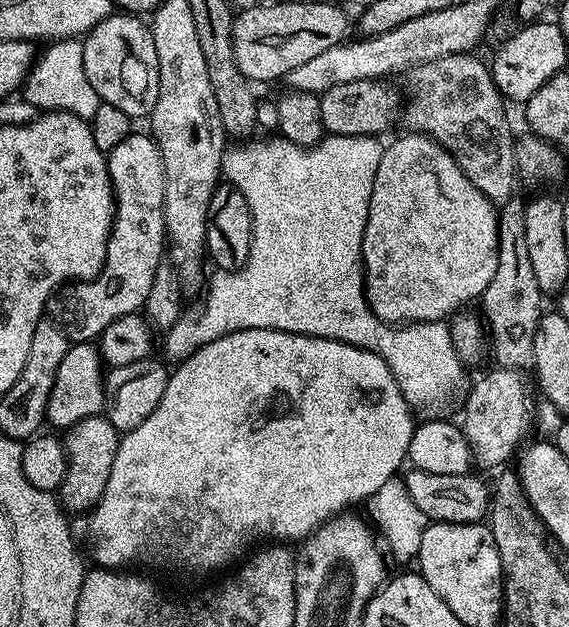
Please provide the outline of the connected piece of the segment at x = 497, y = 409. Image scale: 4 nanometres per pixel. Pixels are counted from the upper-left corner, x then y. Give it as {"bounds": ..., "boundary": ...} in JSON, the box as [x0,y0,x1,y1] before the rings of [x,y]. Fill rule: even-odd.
{"bounds":[459,366,533,469],"boundary":[[[496,366],[490,368],[486,376],[481,376],[474,382],[473,389],[465,400],[465,421],[460,421],[459,427],[467,438],[474,461],[485,468],[500,469],[505,466],[500,464],[505,464],[513,455],[513,459],[518,455],[522,447],[521,438],[529,426],[533,404],[529,401],[524,371]]]}

